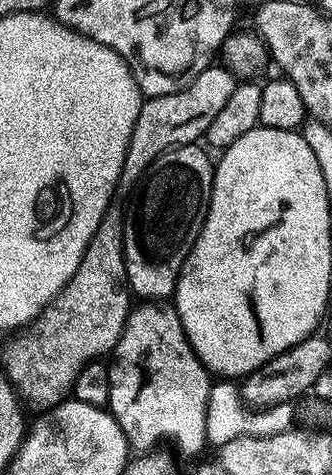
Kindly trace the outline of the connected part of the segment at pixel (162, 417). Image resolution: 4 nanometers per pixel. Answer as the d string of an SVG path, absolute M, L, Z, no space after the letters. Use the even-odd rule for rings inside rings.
M143 301L132 306L127 313L121 337L110 356L109 366L111 369L109 373L109 385L111 386L109 410L121 425L128 444L132 448L151 449L162 444L159 443L162 439L172 439L185 454L195 455L202 447L208 446L205 417L213 379L189 345L179 320L179 314L176 313L170 302Z

